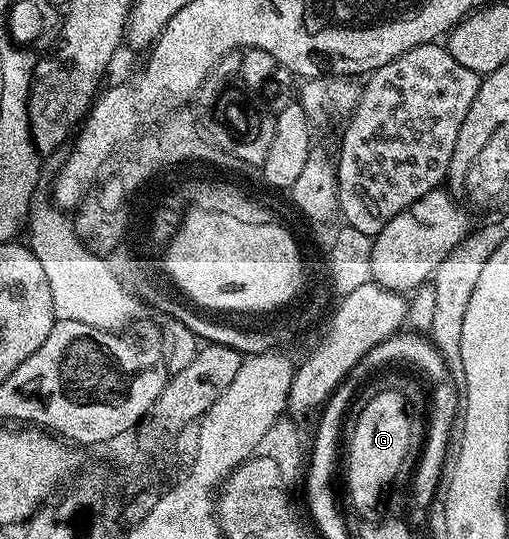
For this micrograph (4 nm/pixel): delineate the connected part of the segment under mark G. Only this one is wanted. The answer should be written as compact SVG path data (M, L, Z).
M377 392L365 405L361 412L356 413L355 432L347 440L349 446L349 465L345 468L345 484L349 487L349 500L353 503L353 508L358 512L359 517L372 517L372 512L376 510L377 503L381 500L381 495L385 492L385 487L397 476L397 471L405 464L405 459L409 456L409 447L414 443L410 437L411 433L411 408L401 392Z

